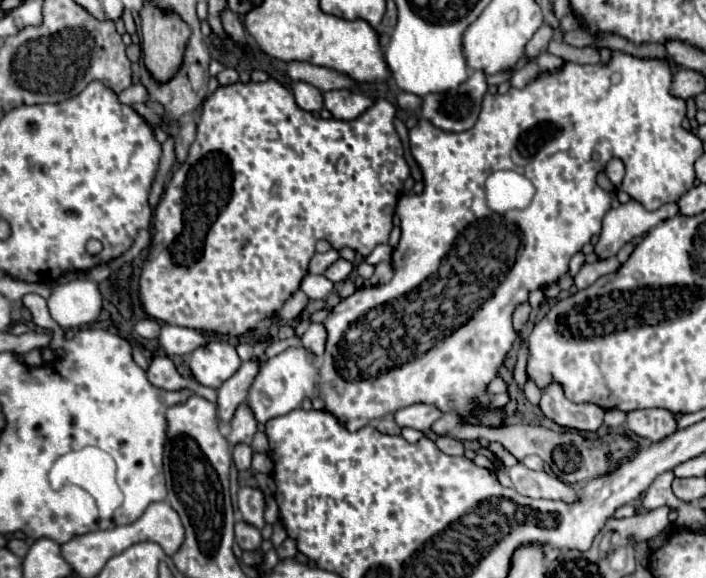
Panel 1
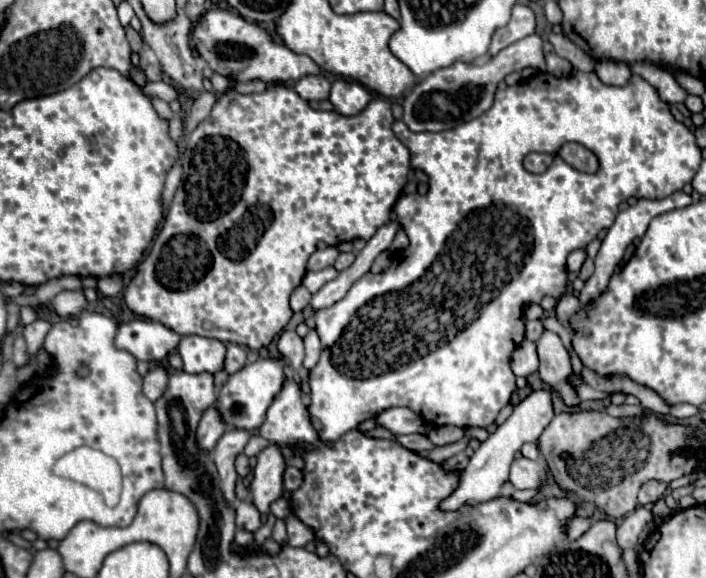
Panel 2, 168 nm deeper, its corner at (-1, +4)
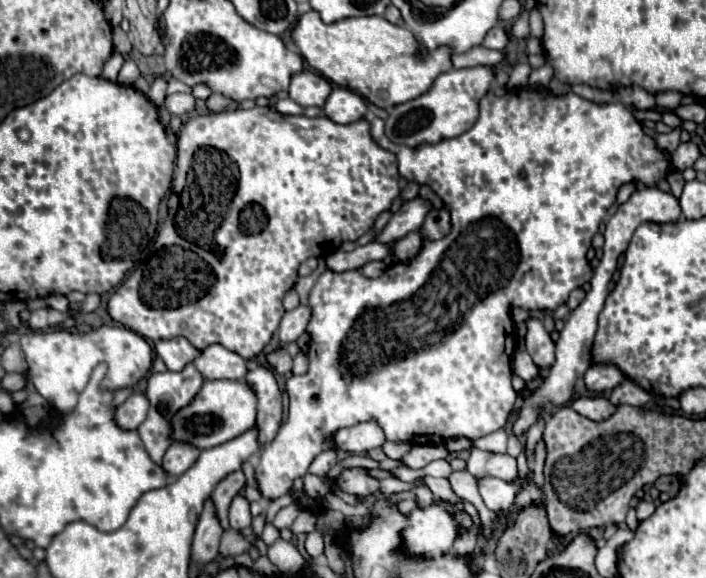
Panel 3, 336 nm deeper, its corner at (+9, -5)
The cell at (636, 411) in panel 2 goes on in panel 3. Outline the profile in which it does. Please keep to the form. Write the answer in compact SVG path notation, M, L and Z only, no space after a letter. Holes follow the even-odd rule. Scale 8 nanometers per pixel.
M596 396L596 398L574 398L572 400L572 408L590 418L590 420L606 420L608 416L614 414L614 406L604 398L604 396Z

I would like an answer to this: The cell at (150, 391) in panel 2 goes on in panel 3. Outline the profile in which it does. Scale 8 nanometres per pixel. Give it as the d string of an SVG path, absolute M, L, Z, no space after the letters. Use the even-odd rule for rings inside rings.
M130 394L122 406L114 410L114 422L122 430L138 430L138 426L146 420L148 400L144 394Z

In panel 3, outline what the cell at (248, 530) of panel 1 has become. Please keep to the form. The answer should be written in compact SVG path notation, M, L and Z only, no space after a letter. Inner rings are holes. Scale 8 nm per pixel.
M234 496L230 504L230 528L244 530L250 526L252 516L250 516L250 502L244 496Z

